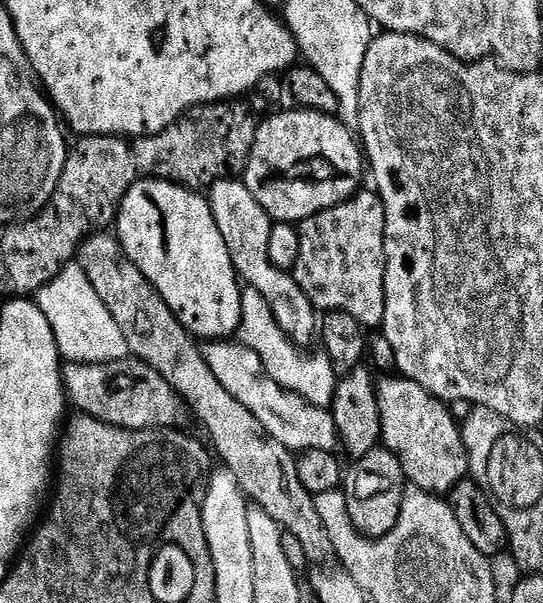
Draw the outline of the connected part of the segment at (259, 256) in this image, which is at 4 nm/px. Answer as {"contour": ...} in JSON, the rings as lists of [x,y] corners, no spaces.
{"contour":[[[238,178],[216,182],[208,190],[208,199],[212,214],[216,218],[216,226],[220,226],[224,246],[228,246],[232,266],[238,271],[239,277],[249,287],[257,290],[264,302],[268,302],[280,330],[284,330],[286,337],[299,348],[309,349],[309,344],[316,340],[320,332],[320,313],[312,306],[308,294],[300,290],[293,275],[280,270],[272,262],[268,254],[268,244],[272,242],[274,224],[264,206],[260,206],[260,202],[252,198],[252,190],[248,190],[246,183]]]}

